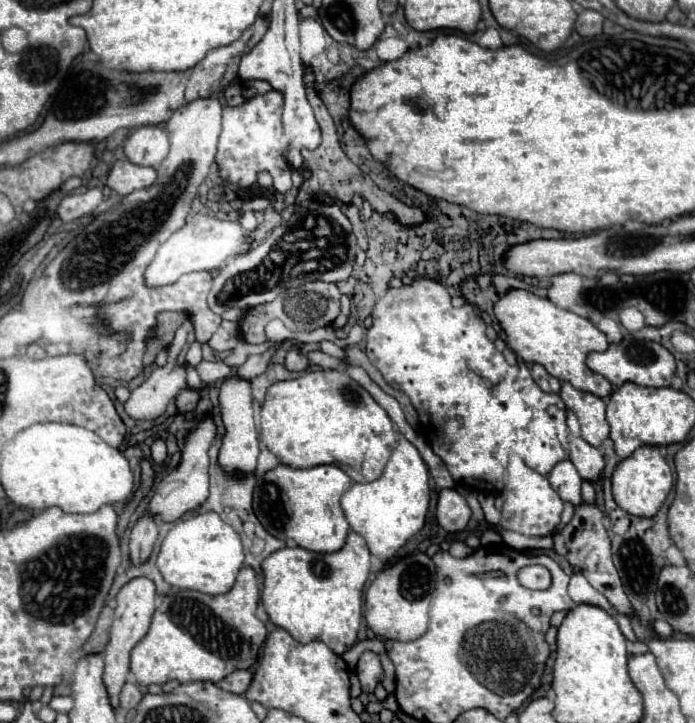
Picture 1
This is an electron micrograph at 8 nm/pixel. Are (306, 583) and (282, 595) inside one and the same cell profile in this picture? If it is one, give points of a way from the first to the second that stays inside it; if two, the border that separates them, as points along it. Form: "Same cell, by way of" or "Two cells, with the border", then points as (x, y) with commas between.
Same cell, by way of (300, 577), (293, 582)

